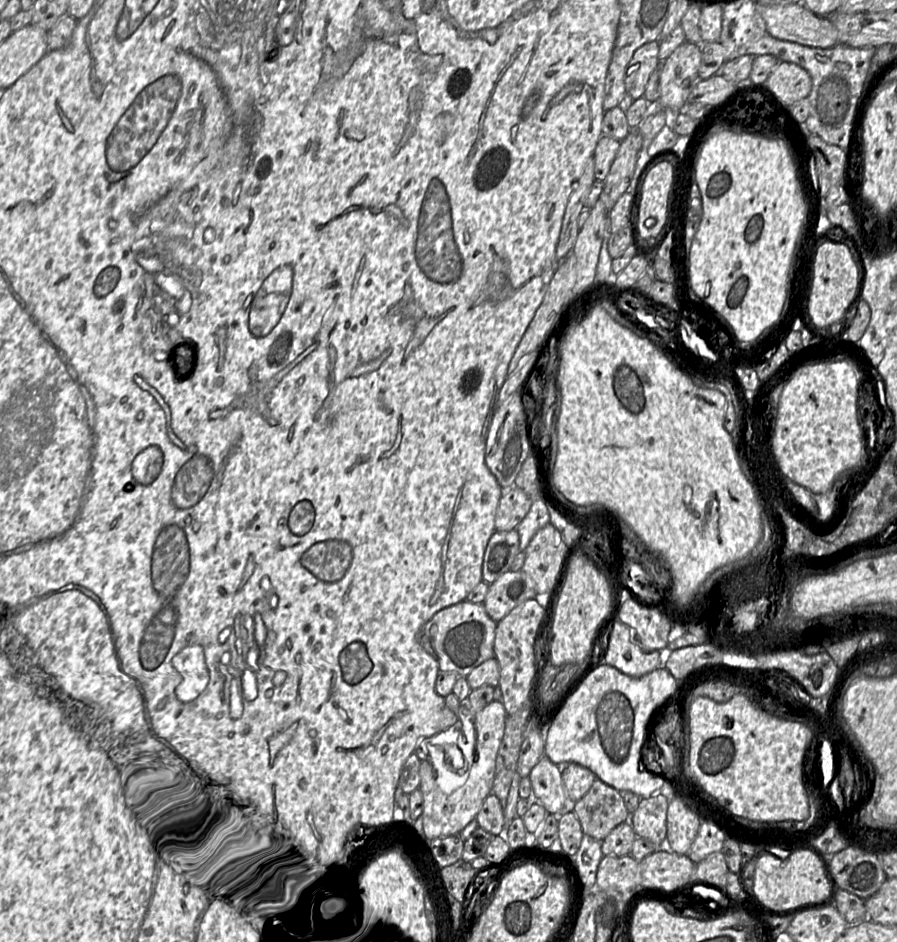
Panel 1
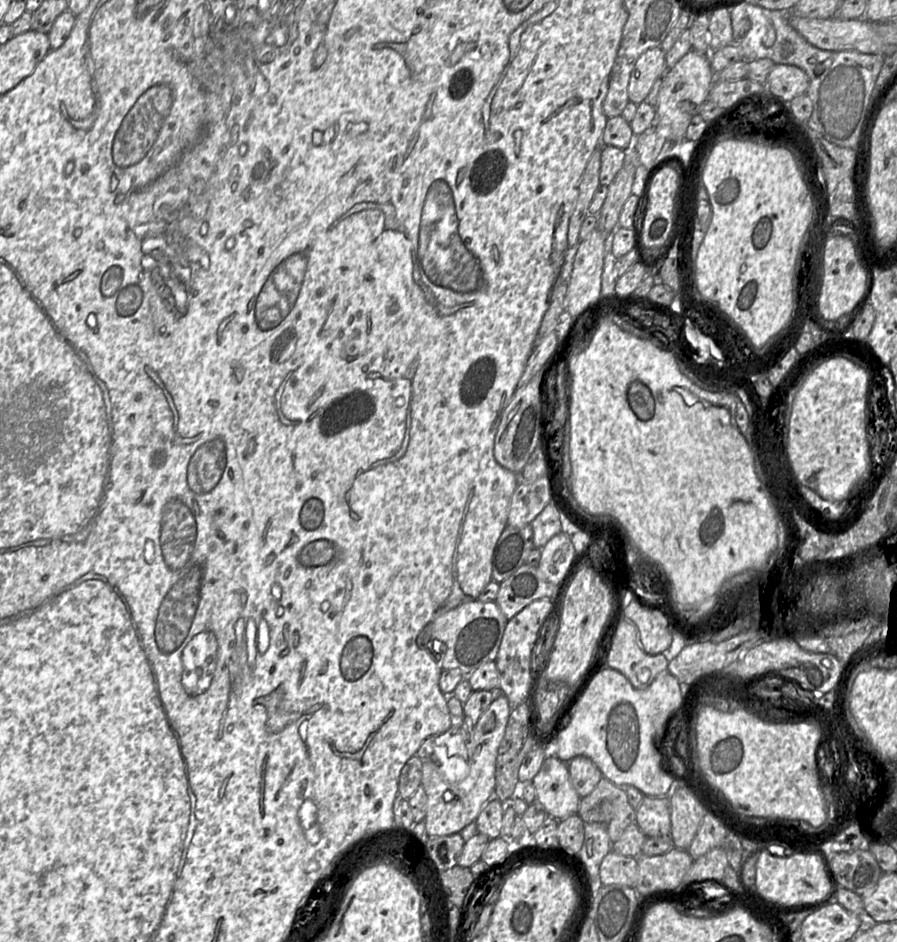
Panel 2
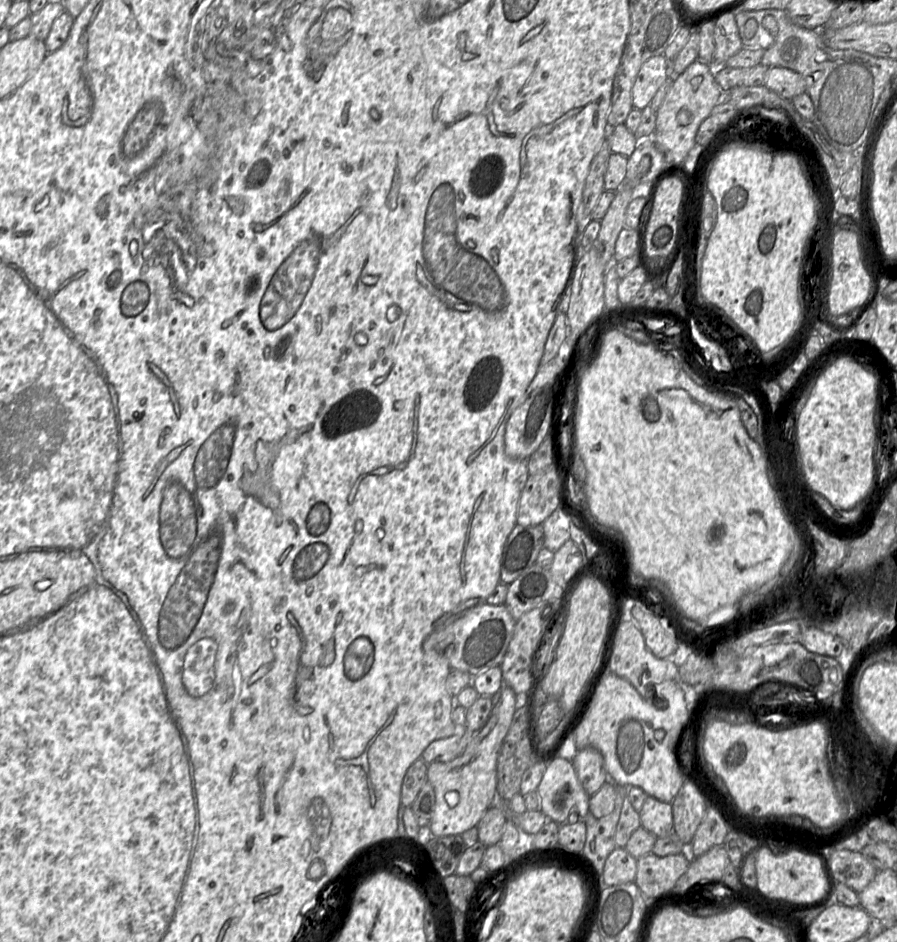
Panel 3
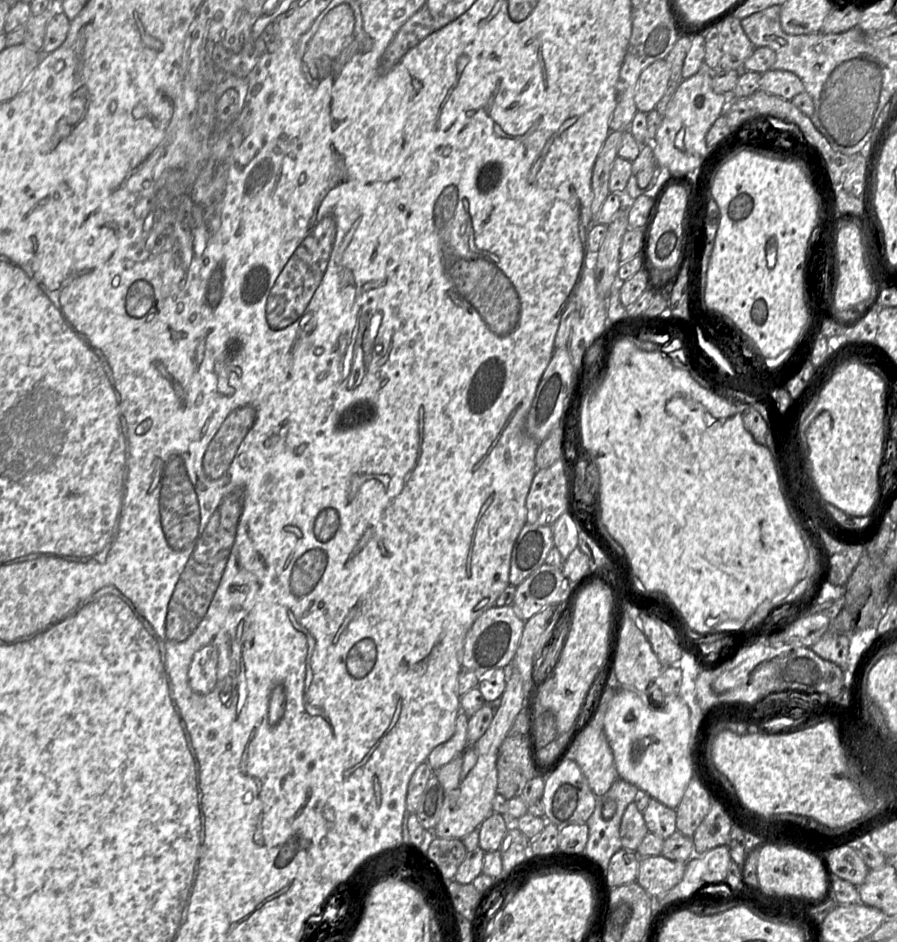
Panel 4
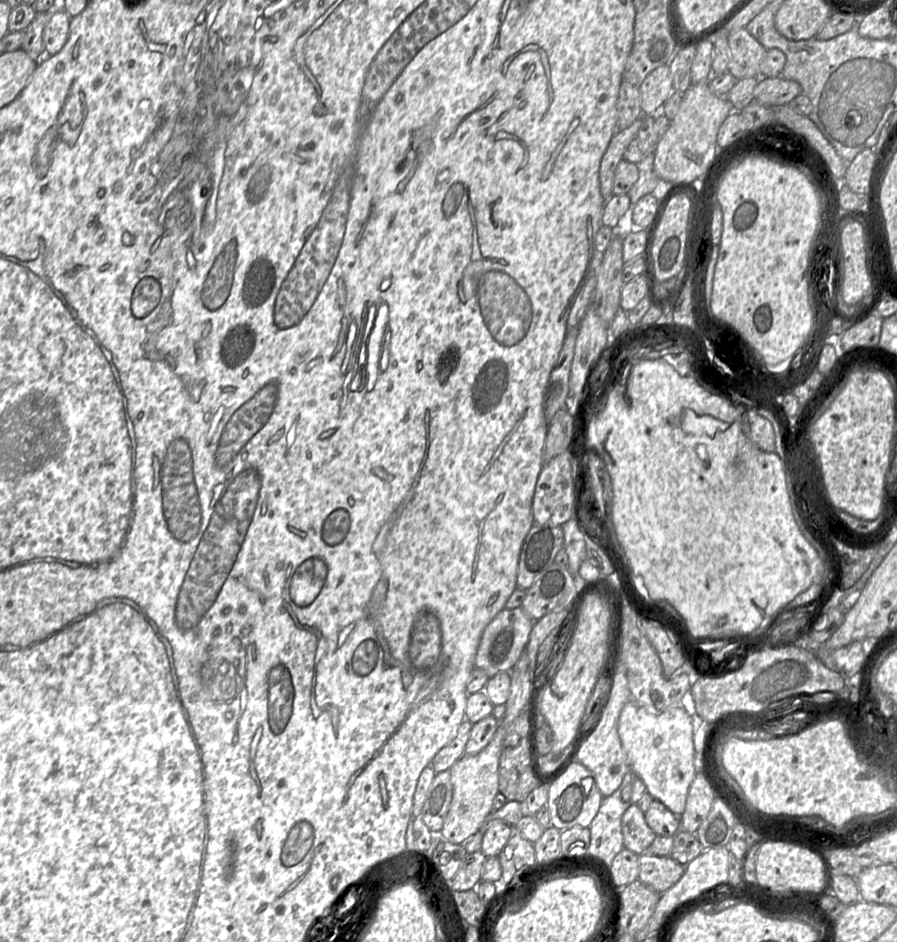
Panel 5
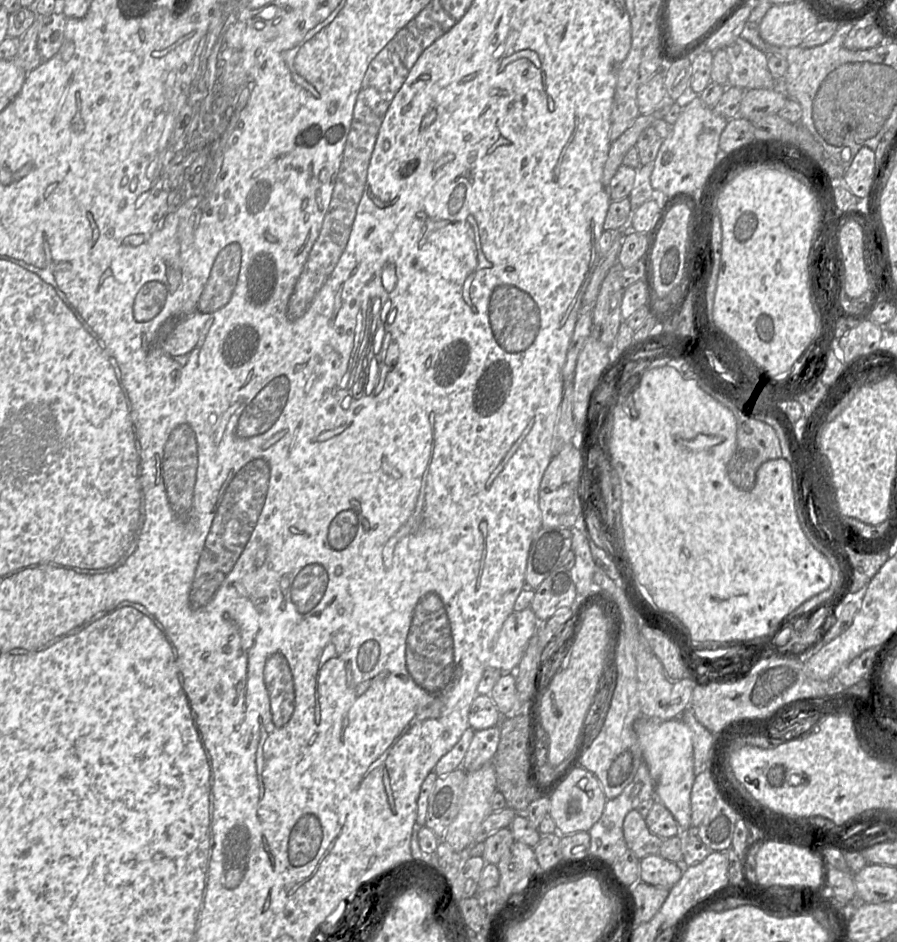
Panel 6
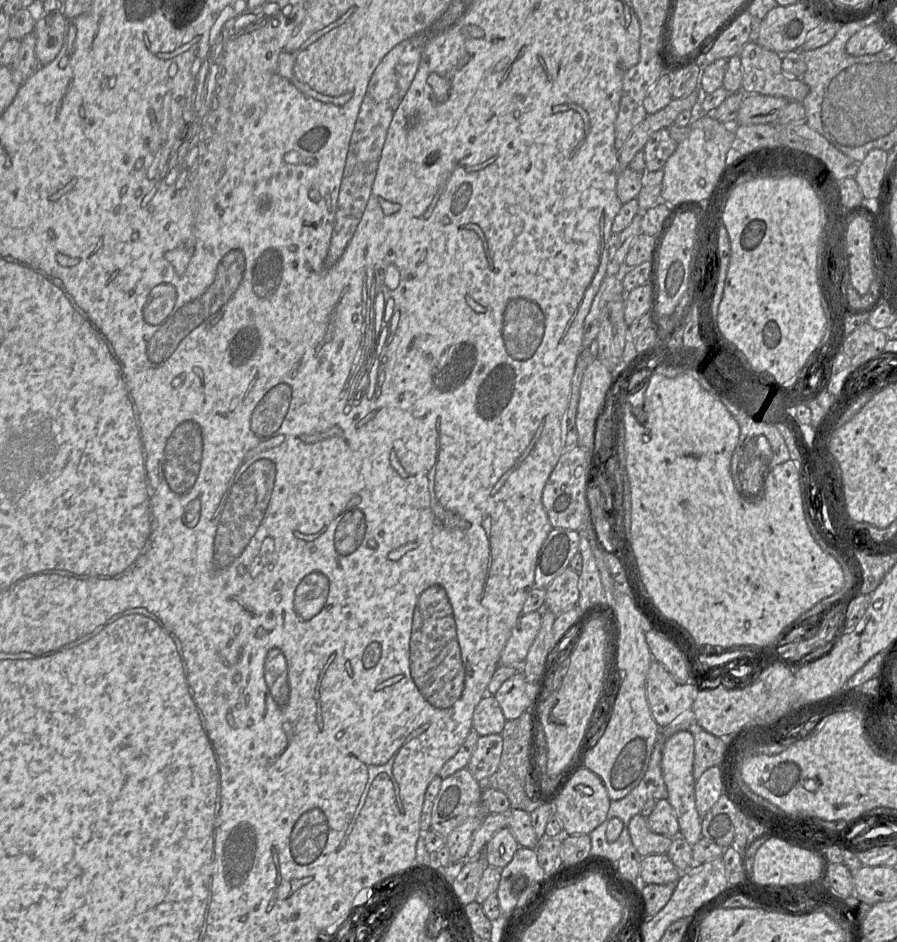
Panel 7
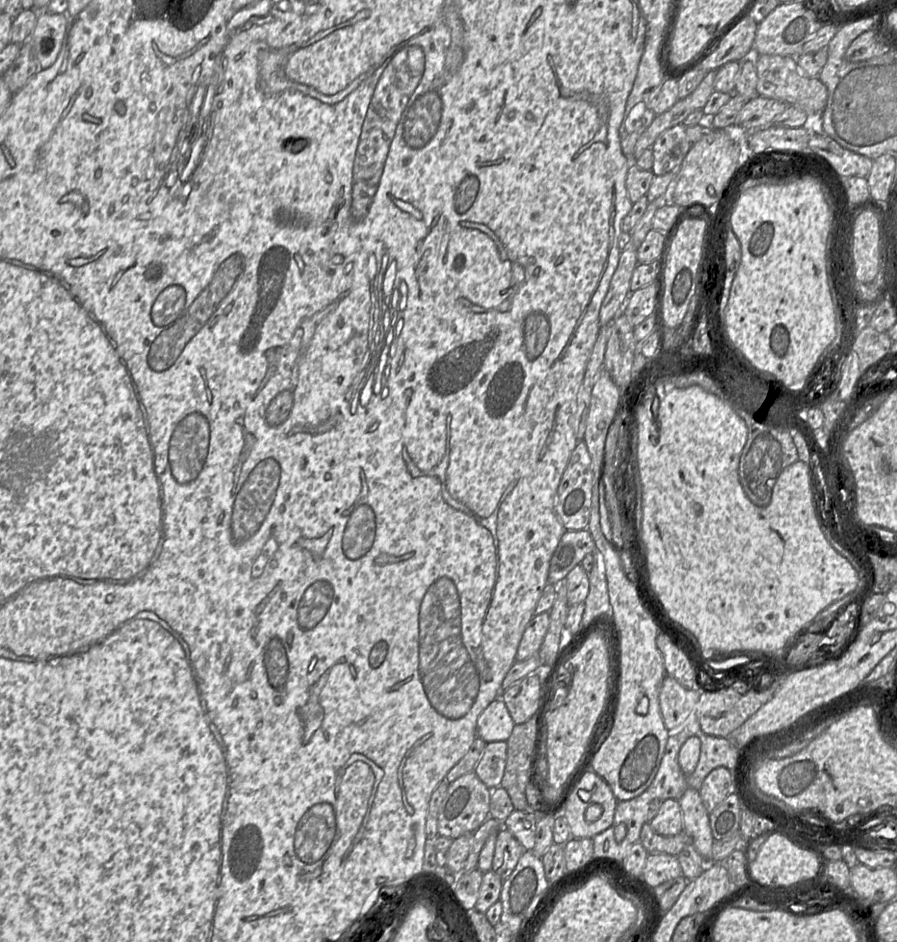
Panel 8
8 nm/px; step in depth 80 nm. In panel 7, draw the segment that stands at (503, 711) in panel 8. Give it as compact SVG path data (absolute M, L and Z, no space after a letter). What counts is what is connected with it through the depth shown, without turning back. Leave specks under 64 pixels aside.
M492 694L485 695L475 707L472 727L480 736L501 734L506 718L496 698Z

